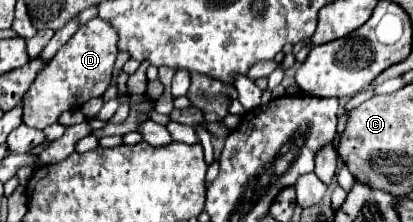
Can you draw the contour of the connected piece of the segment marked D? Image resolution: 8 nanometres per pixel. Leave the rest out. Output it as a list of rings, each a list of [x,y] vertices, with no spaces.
[[[95,17],[79,27],[79,31],[63,45],[51,63],[39,73],[37,81],[23,97],[23,123],[33,129],[45,129],[55,123],[61,111],[81,107],[93,97],[103,97],[113,79],[113,65],[117,55],[117,31],[103,19]]]

